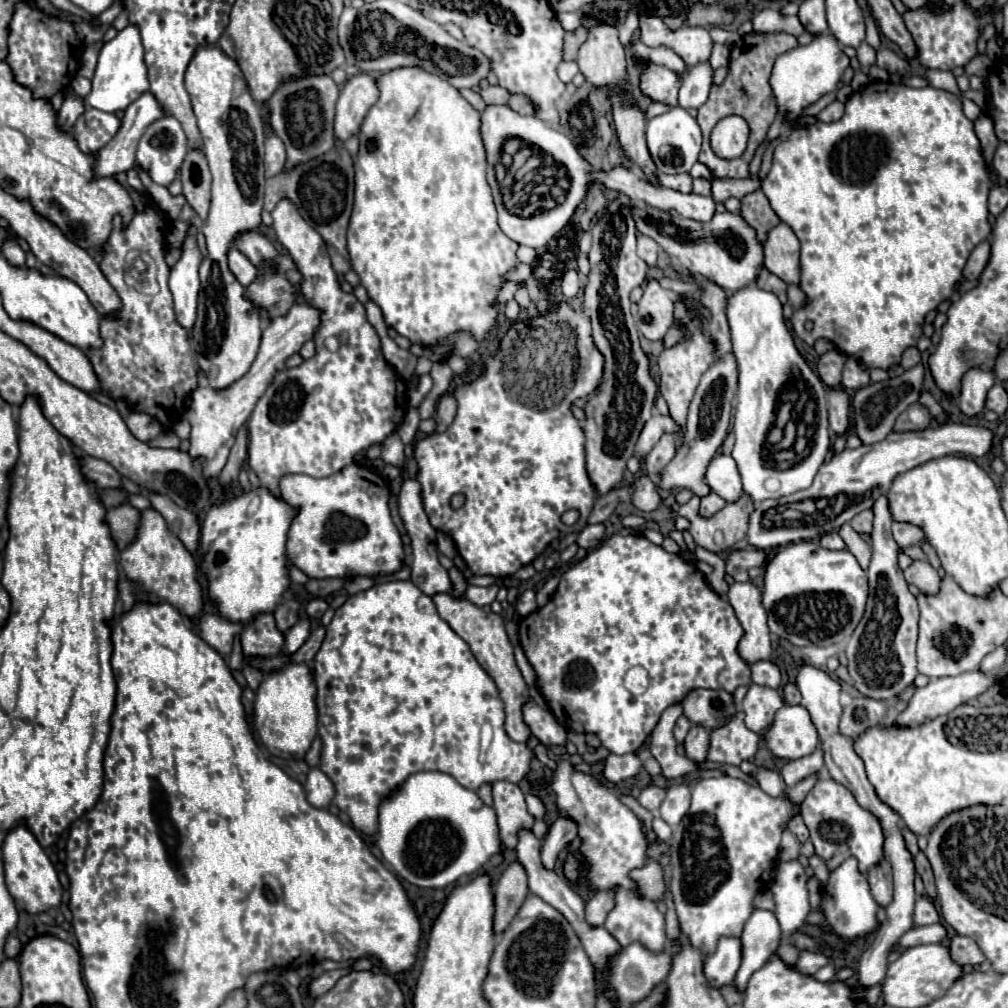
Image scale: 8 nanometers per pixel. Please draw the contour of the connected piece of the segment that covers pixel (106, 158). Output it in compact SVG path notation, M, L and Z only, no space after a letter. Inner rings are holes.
M145 91L139 99L135 99L121 119L121 127L115 137L99 151L99 159L95 163L97 177L113 177L117 173L129 171L135 163L135 147L145 133L145 129L157 119L165 117L165 109L155 99L151 91Z

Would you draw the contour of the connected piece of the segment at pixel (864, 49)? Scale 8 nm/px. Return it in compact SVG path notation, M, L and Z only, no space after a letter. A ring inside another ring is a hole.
M865 41L856 49L857 59L862 66L862 68L869 68L876 62L876 51L869 46Z

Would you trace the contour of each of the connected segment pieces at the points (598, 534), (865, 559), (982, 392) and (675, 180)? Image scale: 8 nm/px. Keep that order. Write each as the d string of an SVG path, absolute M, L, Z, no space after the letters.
M603 523L589 525L589 527L585 527L585 529L579 533L577 545L583 547L583 549L593 549L593 547L597 547L597 545L601 543L603 535L605 535L605 525L603 525Z
M843 523L839 527L839 535L841 539L845 541L847 549L857 557L859 565L863 567L863 571L869 567L869 561L871 561L871 547L859 537L859 533L849 525L849 523Z
M971 369L961 383L959 409L967 417L975 417L985 409L985 399L989 389L995 385L995 373L983 369Z
M657 171L657 179L661 185L667 185L669 189L679 189L681 193L691 193L691 177L689 173L683 175L665 175Z

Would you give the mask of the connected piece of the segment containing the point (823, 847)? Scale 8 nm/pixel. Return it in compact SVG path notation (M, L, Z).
M819 779L815 783L815 787L807 793L807 797L801 803L801 817L811 833L815 853L825 861L829 871L839 867L847 857L855 857L859 861L859 871L867 875L867 871L873 865L885 859L885 837L879 819L871 811L863 809L847 787L839 785L833 779Z

